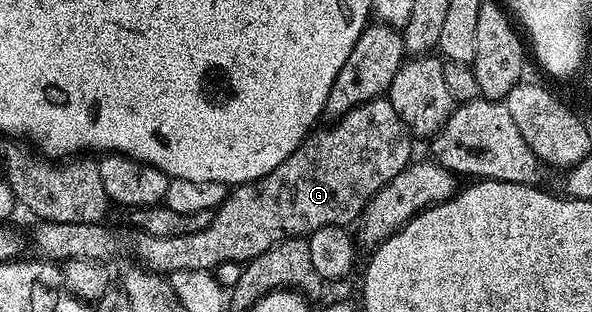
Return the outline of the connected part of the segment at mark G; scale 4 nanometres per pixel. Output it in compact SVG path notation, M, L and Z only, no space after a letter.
M384 96L346 112L328 125L332 126L309 133L300 146L266 176L239 183L219 210L213 213L210 224L206 224L202 232L190 232L186 236L140 234L139 261L147 269L165 276L183 272L186 268L215 271L216 266L223 262L249 262L254 256L262 256L262 252L287 238L303 238L323 226L347 227L348 222L359 219L376 193L413 161L414 138L408 132L408 125L400 119L398 112L394 112Z

